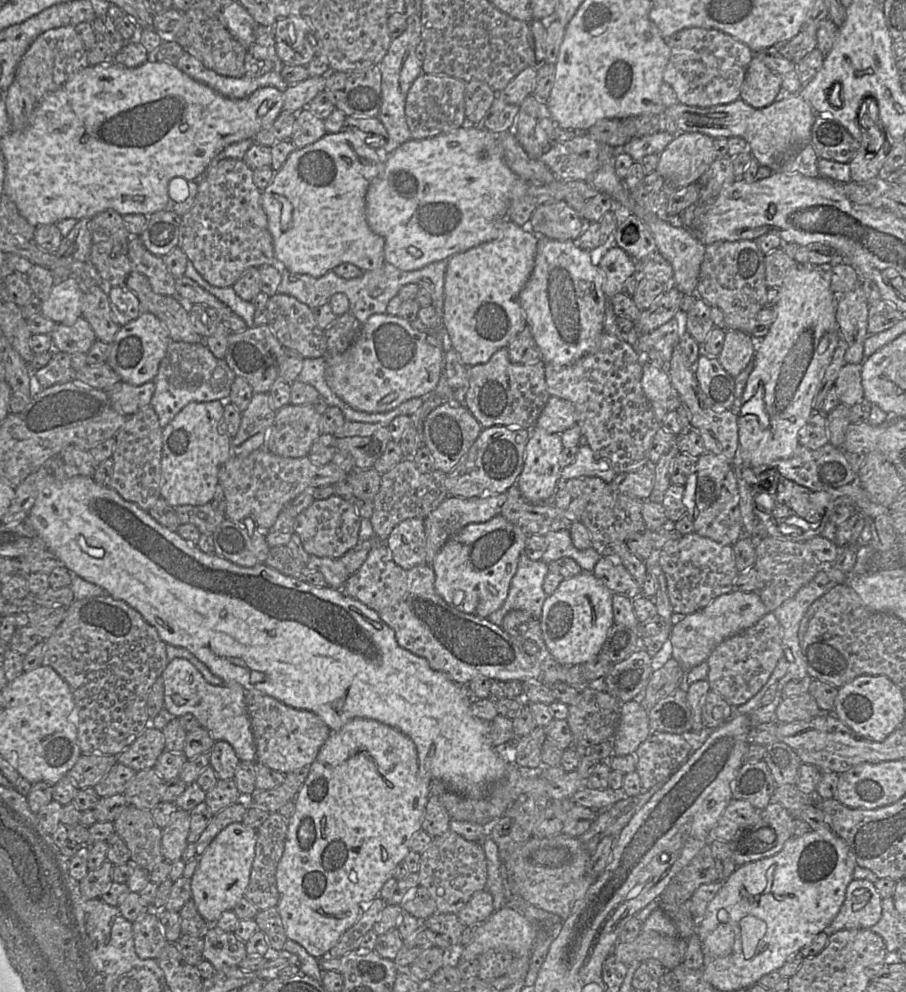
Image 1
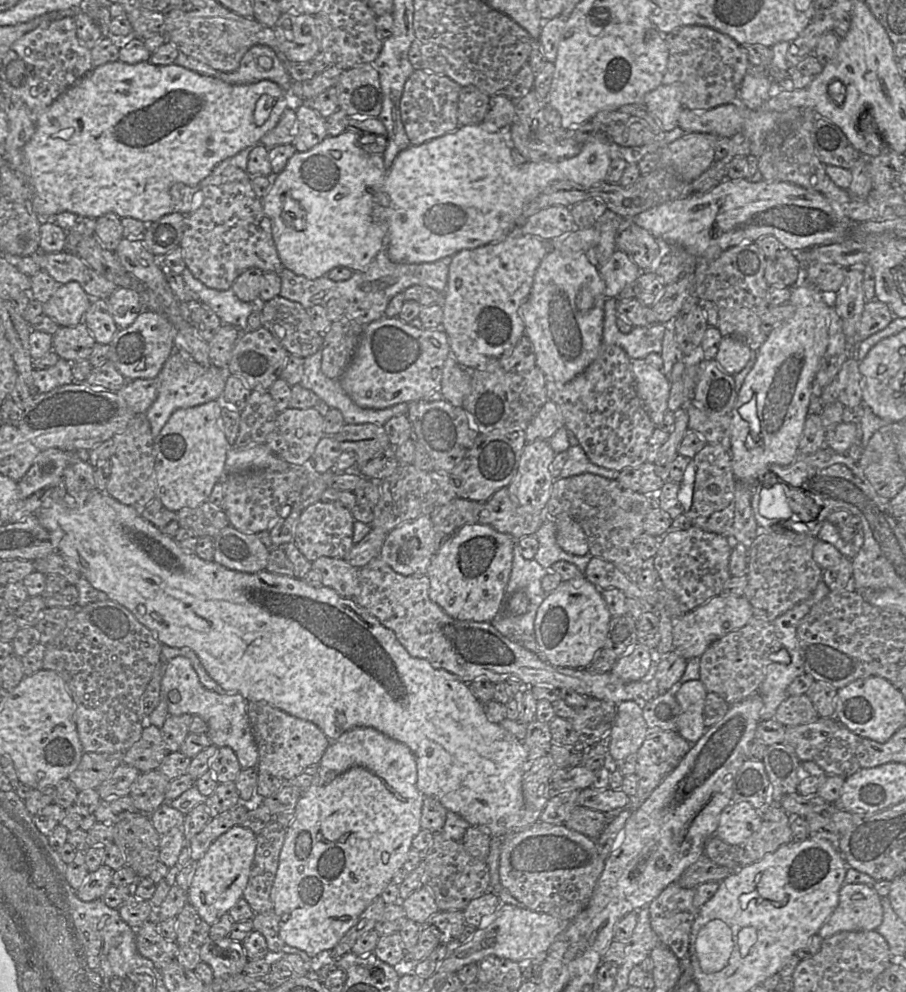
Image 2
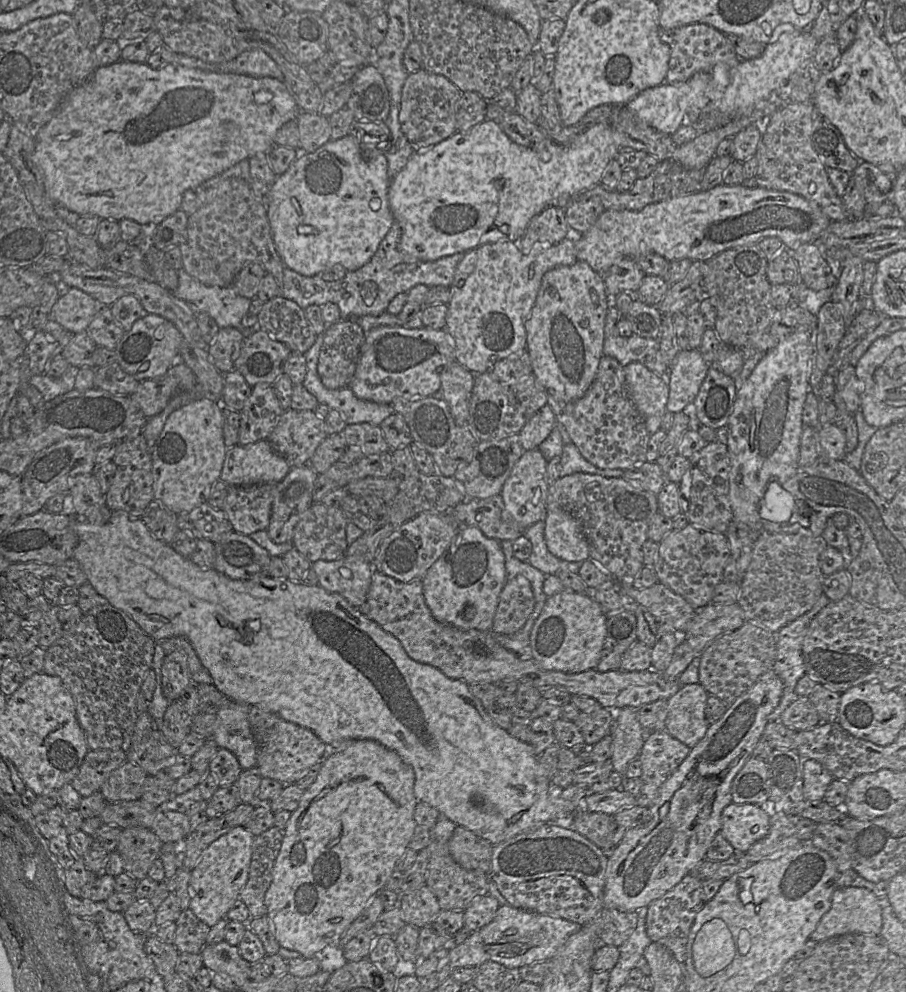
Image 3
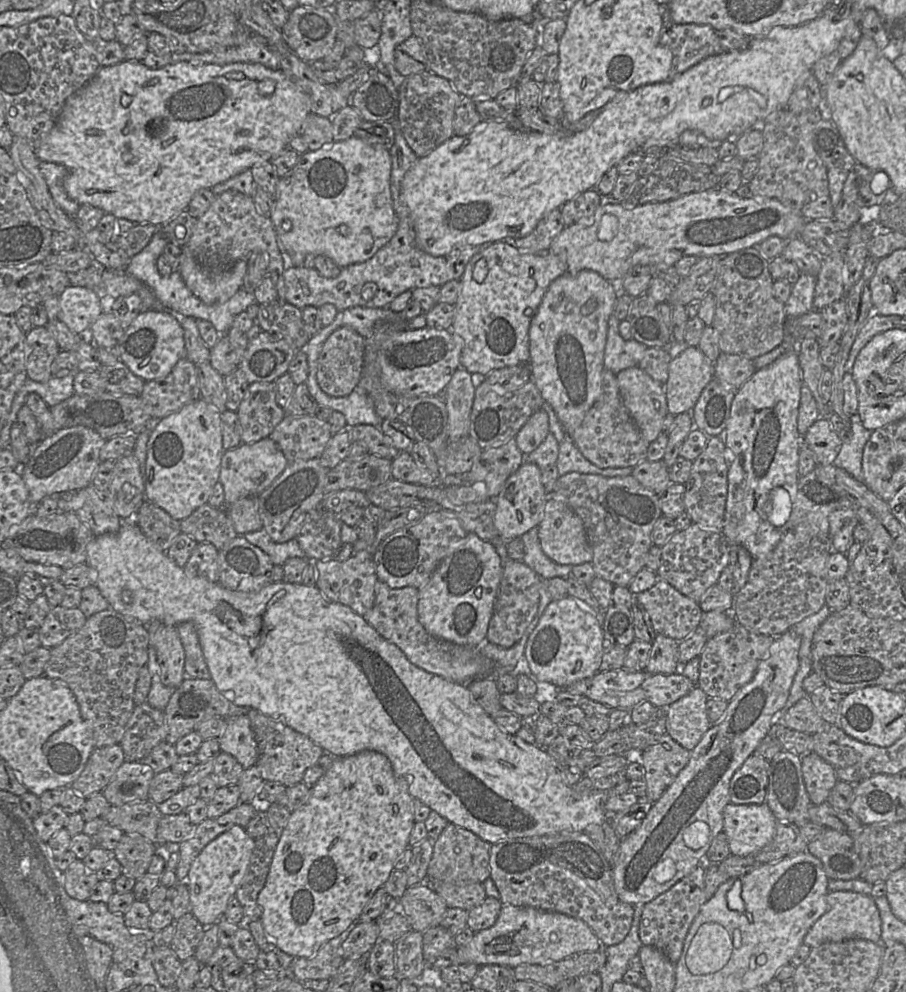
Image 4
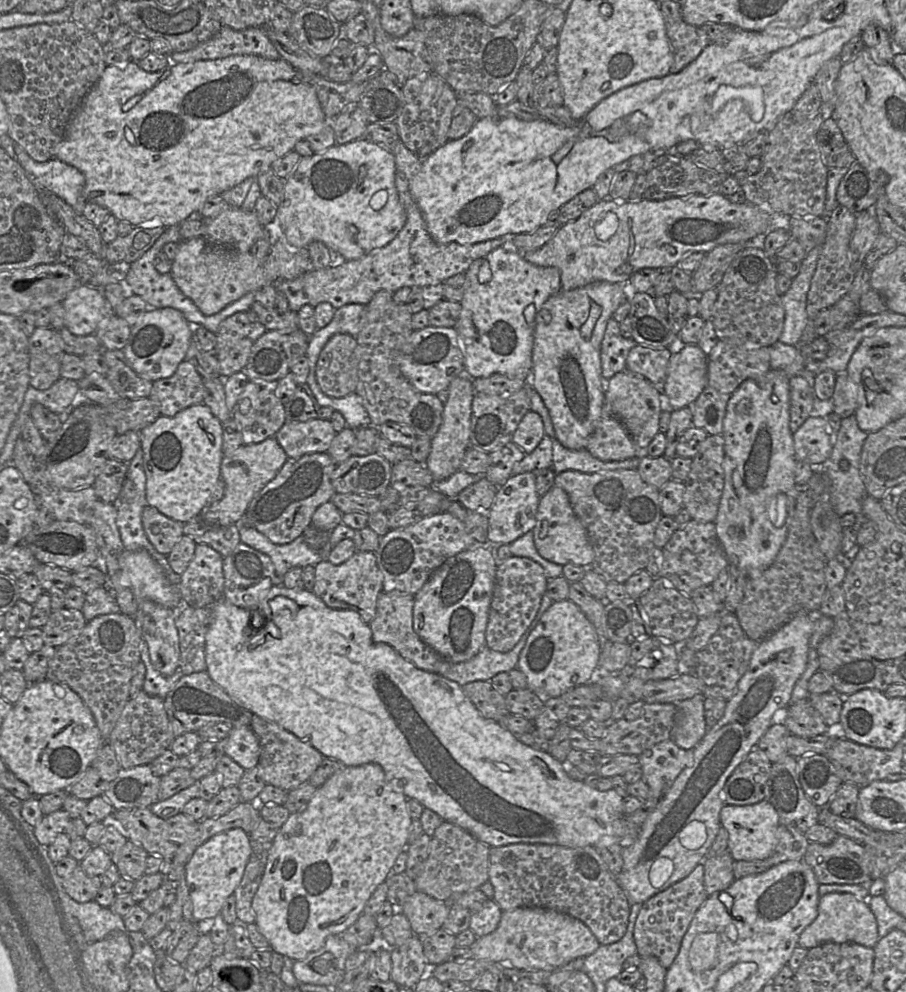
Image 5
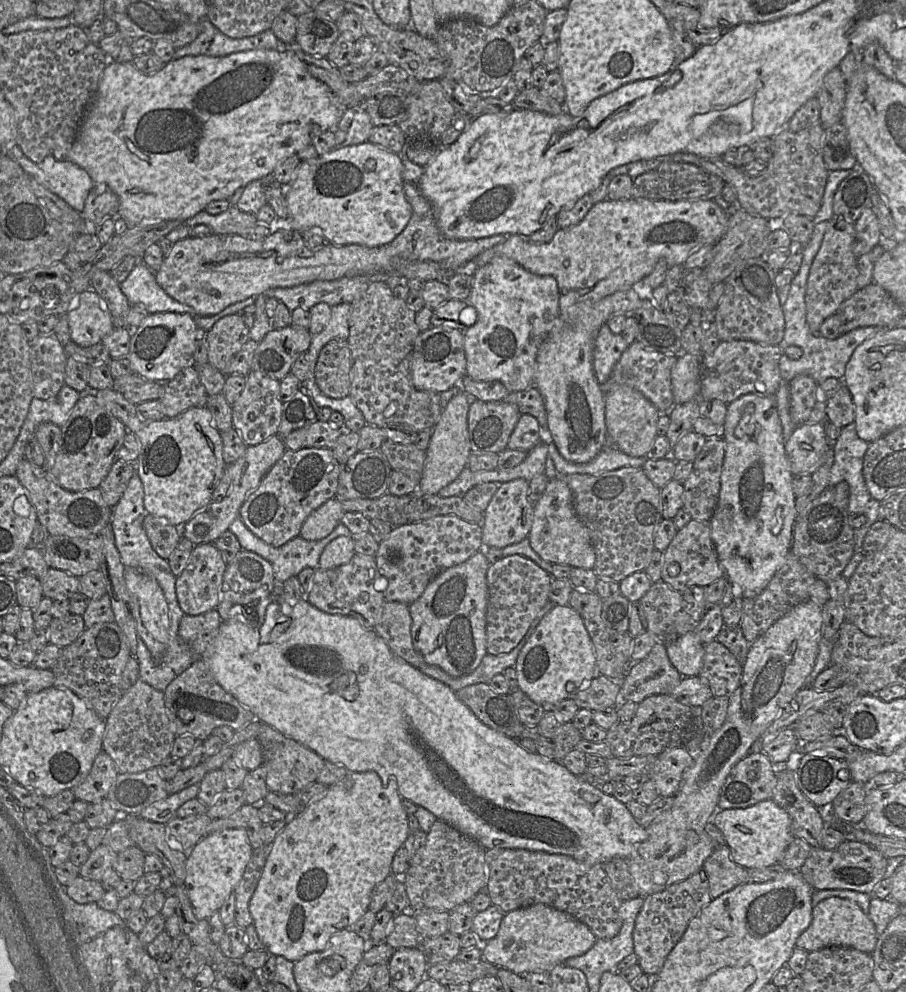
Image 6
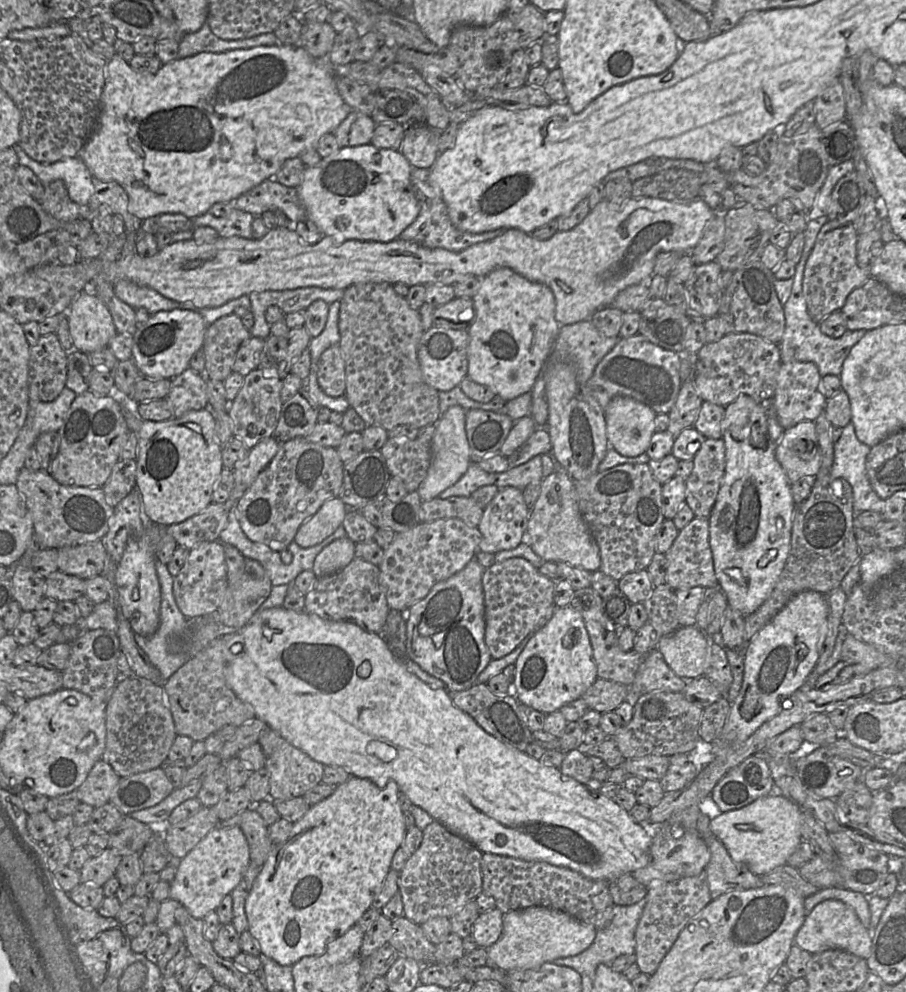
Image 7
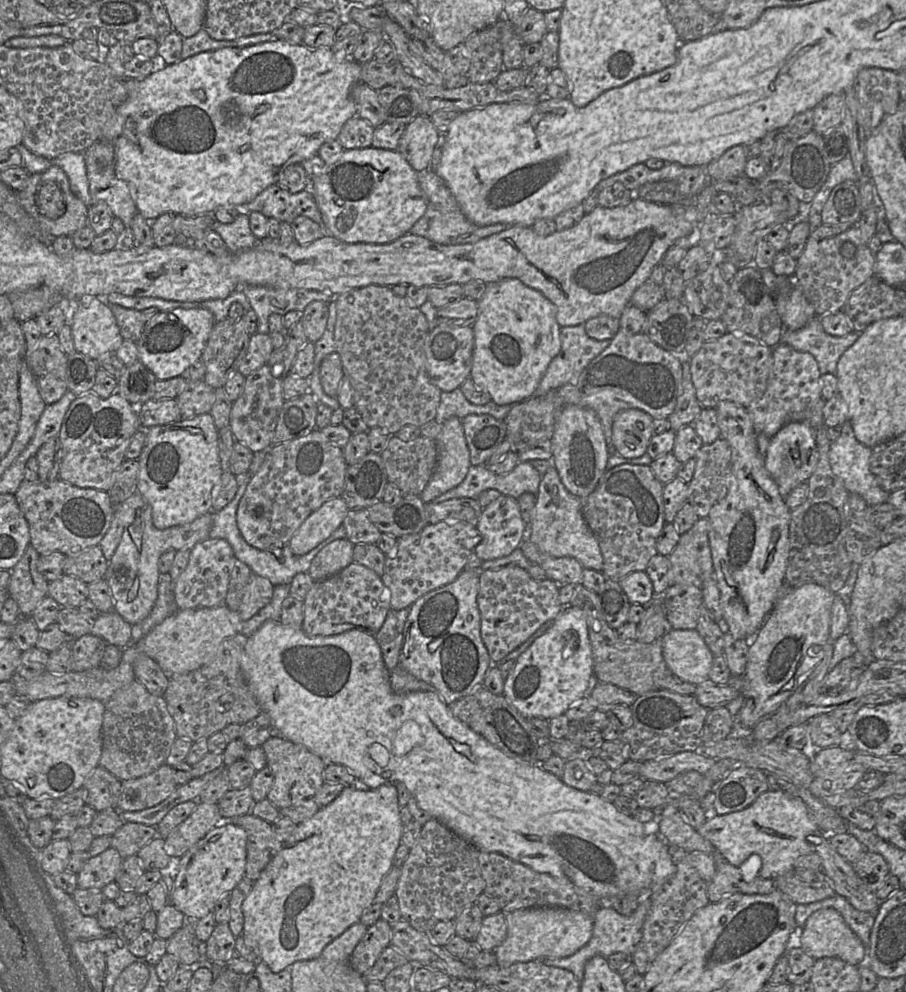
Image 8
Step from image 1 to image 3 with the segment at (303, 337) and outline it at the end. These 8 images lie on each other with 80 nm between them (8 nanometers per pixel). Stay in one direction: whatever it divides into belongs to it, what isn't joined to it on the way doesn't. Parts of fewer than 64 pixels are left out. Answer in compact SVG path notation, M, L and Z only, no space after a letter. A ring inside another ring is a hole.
M280 295L262 305L257 314L257 326L285 344L292 352L302 354L313 346L317 337L304 309Z

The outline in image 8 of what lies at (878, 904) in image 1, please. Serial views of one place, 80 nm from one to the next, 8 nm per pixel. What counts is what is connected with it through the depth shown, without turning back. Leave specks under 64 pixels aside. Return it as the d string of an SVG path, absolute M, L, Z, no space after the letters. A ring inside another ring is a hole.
M833 908L812 913L795 937L795 943L813 959L837 957L851 965L859 966L867 960L867 950L859 937L846 924L842 915Z

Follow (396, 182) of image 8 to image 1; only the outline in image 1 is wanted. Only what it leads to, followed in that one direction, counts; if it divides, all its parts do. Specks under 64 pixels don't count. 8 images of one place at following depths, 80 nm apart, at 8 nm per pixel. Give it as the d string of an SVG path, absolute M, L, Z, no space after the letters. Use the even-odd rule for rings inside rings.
M342 130L338 133L326 133L321 139L304 148L296 149L289 154L283 166L275 172L272 181L261 192L261 205L268 219L268 229L273 237L276 264L292 273L308 274L319 278L342 263L352 263L362 271L370 271L382 266L384 260L385 240L382 236L371 230L366 217L366 193L370 183L382 172L384 167L383 149L375 150L361 139L360 135L353 131Z

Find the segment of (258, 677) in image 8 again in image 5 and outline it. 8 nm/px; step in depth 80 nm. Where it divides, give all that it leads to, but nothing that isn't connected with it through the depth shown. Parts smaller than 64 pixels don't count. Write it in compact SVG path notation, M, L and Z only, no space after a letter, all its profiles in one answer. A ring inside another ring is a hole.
M282 585L269 588L256 610L237 607L224 598L208 607L211 607L212 613L211 623L206 634L206 671L211 679L236 703L255 715L281 725L300 739L309 742L324 757L335 759L345 766L379 764L384 770L386 782L391 783L407 796L417 799L424 808L431 809L444 821L453 823L471 833L489 847L527 843L576 848L594 846L601 837L612 836L616 837L620 841L620 846L624 848L631 845L637 838L640 827L626 820L623 811L624 797L614 789L600 791L596 787L571 779L568 775L568 767L557 761L547 751L521 743L515 735L504 729L499 723L484 718L458 683L439 674L419 669L404 659L391 646L375 642L369 625L357 612L330 608L312 591L288 589Z

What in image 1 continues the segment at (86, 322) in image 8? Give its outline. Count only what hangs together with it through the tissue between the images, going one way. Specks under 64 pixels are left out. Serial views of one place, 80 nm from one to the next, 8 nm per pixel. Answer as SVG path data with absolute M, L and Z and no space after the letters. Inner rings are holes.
M74 277L56 281L41 313L56 324L73 325L82 316L84 291Z

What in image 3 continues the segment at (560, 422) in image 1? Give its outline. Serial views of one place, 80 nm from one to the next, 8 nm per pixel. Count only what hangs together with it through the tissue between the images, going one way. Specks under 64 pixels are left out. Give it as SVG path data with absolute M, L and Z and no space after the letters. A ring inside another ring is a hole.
M546 404L530 418L519 432L520 444L524 451L538 448L556 425L555 413Z

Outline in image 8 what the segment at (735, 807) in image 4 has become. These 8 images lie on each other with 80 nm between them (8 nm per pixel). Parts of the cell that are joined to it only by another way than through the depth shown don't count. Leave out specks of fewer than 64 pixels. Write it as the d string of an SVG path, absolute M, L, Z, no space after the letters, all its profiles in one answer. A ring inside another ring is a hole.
M768 790L743 810L717 815L696 830L710 841L732 866L740 867L751 855L761 858L761 867L755 878L775 879L794 871L798 858L811 851L808 835L820 832L803 801L781 790Z

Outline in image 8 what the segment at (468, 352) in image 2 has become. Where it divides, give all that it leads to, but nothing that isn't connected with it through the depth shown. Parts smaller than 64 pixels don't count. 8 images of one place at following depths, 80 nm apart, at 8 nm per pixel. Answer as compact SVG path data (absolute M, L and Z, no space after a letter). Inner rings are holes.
M507 278L494 283L486 283L486 290L483 296L477 301L478 315L471 326L474 336L474 348L472 353L472 368L470 378L480 389L487 391L491 396L491 401L498 405L514 405L532 397L537 390L539 383L544 376L550 362L557 356L561 349L560 328L556 321L556 307L541 292L526 286L523 282L515 278Z

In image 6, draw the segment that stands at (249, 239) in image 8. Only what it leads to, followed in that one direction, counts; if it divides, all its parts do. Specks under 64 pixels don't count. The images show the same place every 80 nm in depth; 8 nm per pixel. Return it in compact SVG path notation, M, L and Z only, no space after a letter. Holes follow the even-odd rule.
M245 187L238 188L232 196L227 199L231 206L218 215L210 215L206 211L200 211L184 223L192 228L203 224L208 226L216 235L240 235L251 239L251 234L257 224L255 215L239 210L235 205L239 201Z

